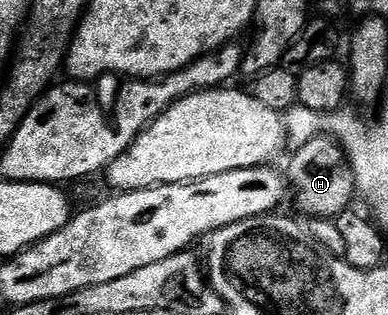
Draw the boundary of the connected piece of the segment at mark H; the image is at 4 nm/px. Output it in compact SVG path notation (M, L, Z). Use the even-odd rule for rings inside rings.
M329 135L313 137L308 139L308 143L297 146L290 157L290 166L284 169L284 177L292 190L292 201L298 204L298 209L302 213L307 213L310 219L337 219L341 213L347 212L350 205L356 201L356 190L354 187L354 172L350 166L350 160L346 158L346 152L341 145Z

